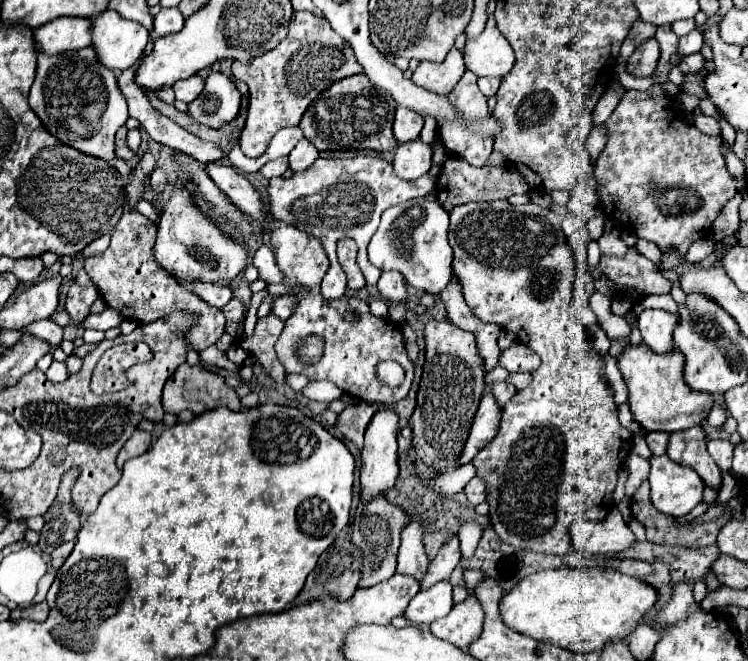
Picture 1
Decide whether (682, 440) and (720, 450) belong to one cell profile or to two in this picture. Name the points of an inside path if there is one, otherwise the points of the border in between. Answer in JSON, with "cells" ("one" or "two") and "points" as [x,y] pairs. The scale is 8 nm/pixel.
{"cells":"two","points":[[709,442],[707,444],[708,451],[710,452],[712,459],[716,462],[716,465],[718,465],[718,467],[723,472]]}

